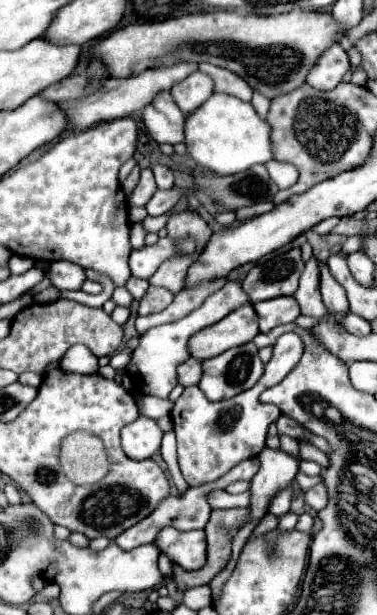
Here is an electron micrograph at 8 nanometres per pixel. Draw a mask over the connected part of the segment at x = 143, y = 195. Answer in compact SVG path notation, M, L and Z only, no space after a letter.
M143 169L141 171L141 179L139 179L139 185L131 193L131 197L129 197L129 205L131 207L145 207L147 201L153 197L155 191L157 191L157 185L155 185L153 171L151 169Z

